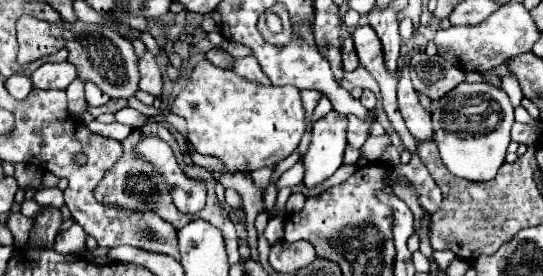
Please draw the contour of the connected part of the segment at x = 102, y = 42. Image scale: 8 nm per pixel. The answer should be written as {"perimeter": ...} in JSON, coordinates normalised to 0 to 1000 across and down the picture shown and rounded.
{"perimeter":[[[39,62],[31,76],[31,141],[35,141],[35,207],[39,236],[68,221],[83,199],[105,192],[112,170],[127,185],[123,221],[142,243],[142,279],[149,293],[175,301],[190,337],[204,359],[238,359],[256,330],[256,257],[252,257],[252,199],[245,163],[223,134],[215,112],[179,91],[179,83],[153,83],[142,69],[138,83],[116,76],[112,83],[87,83],[61,62]]]}

